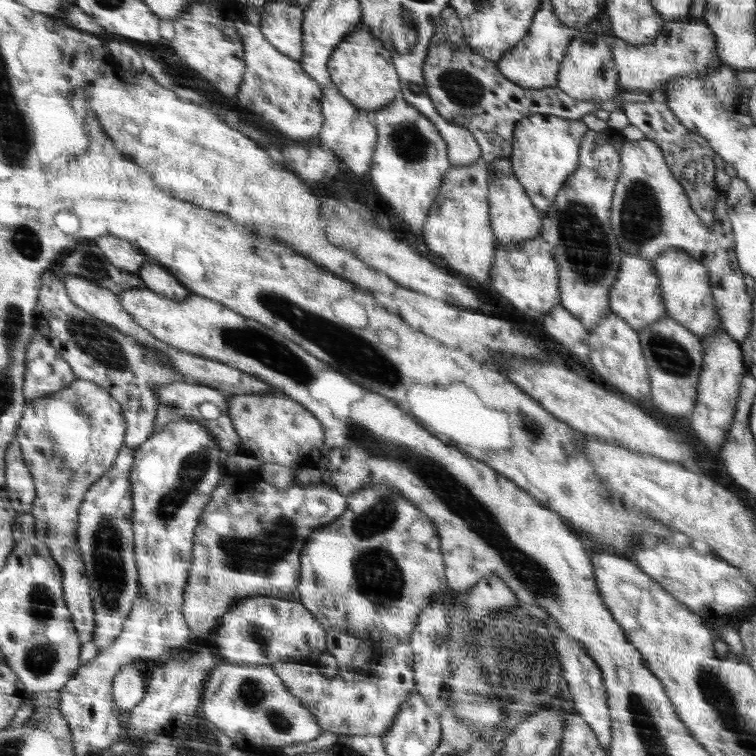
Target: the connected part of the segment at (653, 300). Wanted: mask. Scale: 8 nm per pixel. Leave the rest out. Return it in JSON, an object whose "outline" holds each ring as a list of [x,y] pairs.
{"outline":[[[626,253],[622,256],[622,272],[618,272],[618,280],[610,287],[610,311],[621,316],[638,332],[668,314],[664,297],[660,296],[661,282],[658,282],[654,265],[646,257]]]}

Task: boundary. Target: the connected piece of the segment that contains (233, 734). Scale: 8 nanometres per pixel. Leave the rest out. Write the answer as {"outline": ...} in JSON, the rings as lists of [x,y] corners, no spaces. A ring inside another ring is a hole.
{"outline":[[[222,664],[214,670],[210,670],[209,679],[204,688],[199,711],[203,718],[210,720],[238,745],[245,750],[264,751],[265,748],[278,748],[282,746],[296,745],[298,742],[310,742],[316,736],[320,736],[320,725],[301,700],[289,692],[286,684],[281,680],[270,665],[232,665]]]}

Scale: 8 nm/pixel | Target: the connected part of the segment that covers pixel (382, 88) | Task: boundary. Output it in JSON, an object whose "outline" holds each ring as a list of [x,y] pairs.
{"outline":[[[359,24],[341,44],[342,48],[338,47],[338,52],[334,52],[334,60],[330,60],[330,73],[334,72],[333,83],[346,99],[350,99],[356,107],[374,113],[401,97],[398,73],[383,40],[374,36],[366,25]]]}

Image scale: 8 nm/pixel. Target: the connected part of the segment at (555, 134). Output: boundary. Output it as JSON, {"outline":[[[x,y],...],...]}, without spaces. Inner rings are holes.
{"outline":[[[528,115],[514,129],[510,156],[514,175],[542,216],[550,211],[557,200],[558,191],[580,166],[581,141],[588,130],[580,119],[563,119],[554,115]]]}

